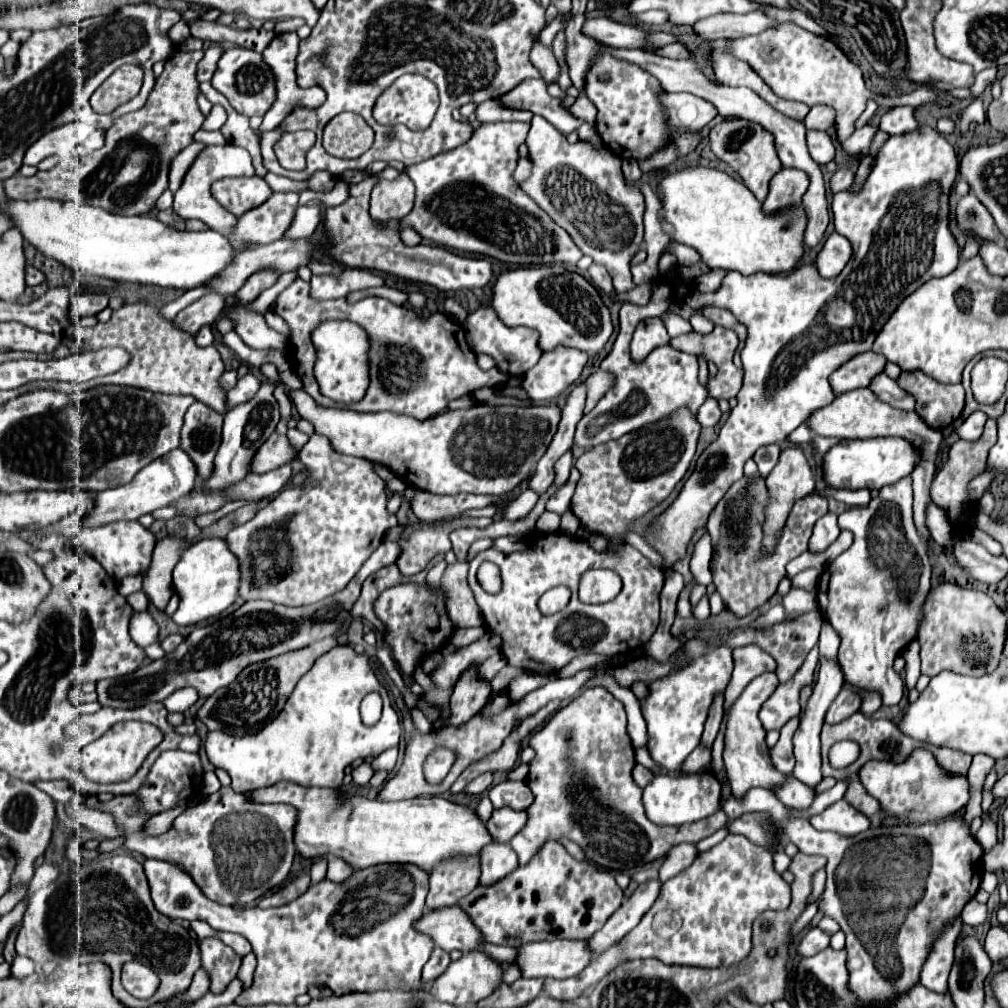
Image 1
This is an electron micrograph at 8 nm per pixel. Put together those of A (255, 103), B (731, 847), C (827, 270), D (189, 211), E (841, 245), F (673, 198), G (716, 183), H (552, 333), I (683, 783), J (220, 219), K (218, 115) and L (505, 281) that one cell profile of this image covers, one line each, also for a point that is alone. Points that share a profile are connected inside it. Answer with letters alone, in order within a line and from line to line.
A
B
C E
D J
F G
H L
I
K

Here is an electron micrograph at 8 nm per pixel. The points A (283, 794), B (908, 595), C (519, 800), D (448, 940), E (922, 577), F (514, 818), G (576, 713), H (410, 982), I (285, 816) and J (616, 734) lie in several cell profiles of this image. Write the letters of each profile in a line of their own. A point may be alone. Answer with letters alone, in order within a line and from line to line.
A
B E
C
D
F
G J
H
I

